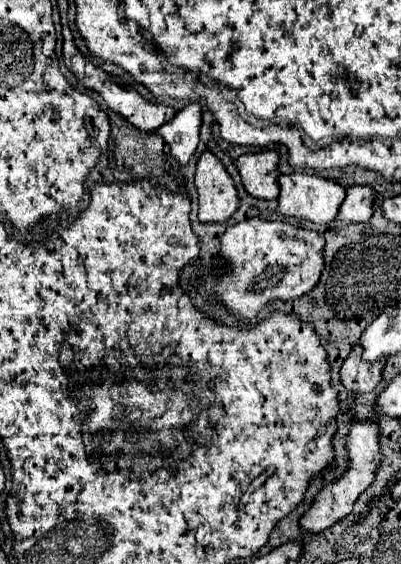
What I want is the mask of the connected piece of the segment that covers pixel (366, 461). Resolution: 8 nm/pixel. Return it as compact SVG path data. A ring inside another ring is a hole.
M355 421L351 425L349 437L347 437L347 449L349 449L349 457L351 457L351 467L347 469L347 473L337 479L335 483L329 483L323 487L323 491L317 495L315 503L309 507L309 511L301 517L301 529L309 531L309 533L321 533L325 529L329 529L331 525L339 523L343 517L347 517L353 511L353 503L357 501L357 497L371 487L371 481L375 479L377 473L377 465L381 461L381 447L379 447L379 425L371 423L371 421Z

